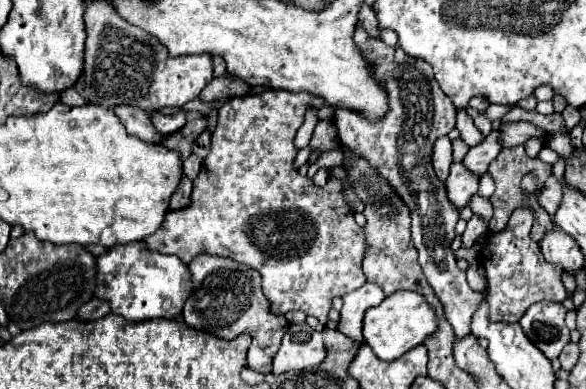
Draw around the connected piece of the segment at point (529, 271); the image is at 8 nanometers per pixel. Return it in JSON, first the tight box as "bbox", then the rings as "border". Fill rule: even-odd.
{"bbox":[482,211,568,321],"border":[[[514,211],[508,227],[502,233],[492,233],[488,237],[488,247],[482,249],[482,263],[488,277],[486,303],[490,321],[520,321],[526,309],[538,301],[558,301],[562,303],[568,293],[562,283],[562,269],[544,261],[540,245],[530,239],[532,229],[530,211]]]}

